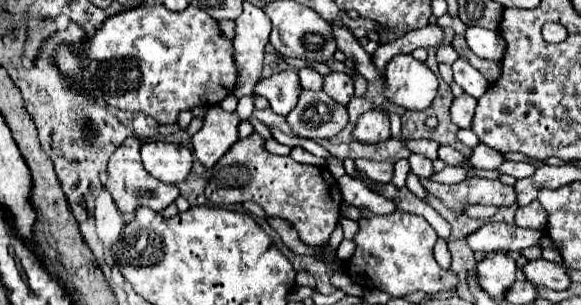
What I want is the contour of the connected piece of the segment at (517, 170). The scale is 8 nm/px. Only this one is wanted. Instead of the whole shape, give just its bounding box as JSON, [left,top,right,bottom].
[501,161,535,179]

